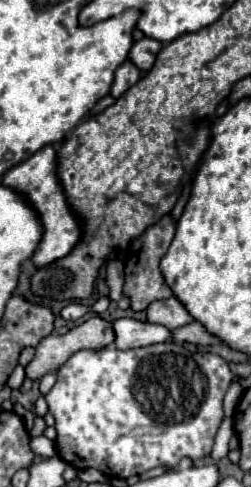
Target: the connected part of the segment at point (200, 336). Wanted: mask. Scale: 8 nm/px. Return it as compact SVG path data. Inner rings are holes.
M194 320L194 322L186 324L186 328L174 330L174 340L176 342L192 342L198 346L208 346L208 344L214 344L218 338L214 334L210 334L200 322Z

